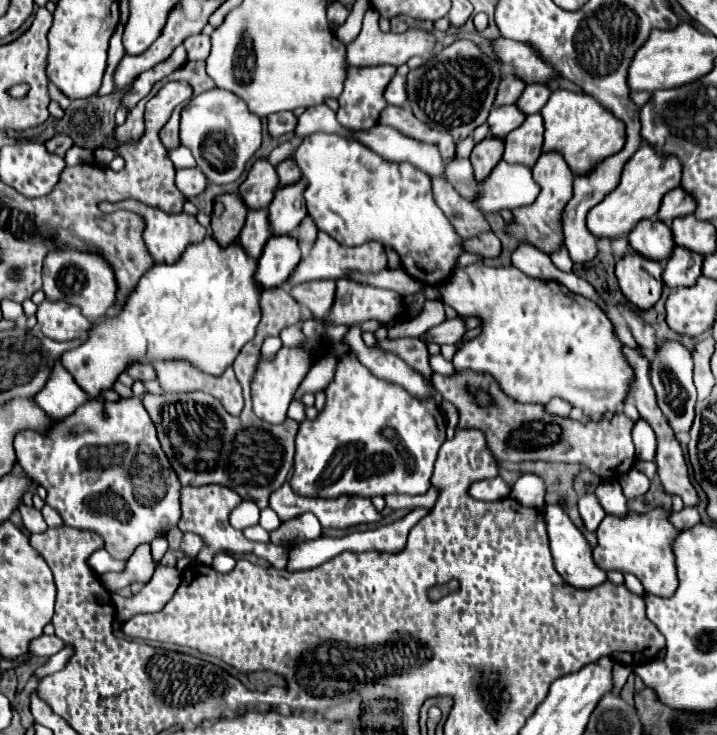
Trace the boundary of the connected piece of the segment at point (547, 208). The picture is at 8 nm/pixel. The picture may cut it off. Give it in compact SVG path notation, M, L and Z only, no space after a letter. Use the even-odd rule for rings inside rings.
M556 150L542 154L538 158L538 162L532 168L534 180L540 184L542 192L538 202L534 202L532 206L518 210L518 218L516 218L516 236L522 240L528 240L528 244L544 250L546 254L552 254L556 248L560 248L562 244L562 224L560 224L560 214L566 206L566 202L572 198L572 180L574 174L570 170L570 166L566 164L564 156Z

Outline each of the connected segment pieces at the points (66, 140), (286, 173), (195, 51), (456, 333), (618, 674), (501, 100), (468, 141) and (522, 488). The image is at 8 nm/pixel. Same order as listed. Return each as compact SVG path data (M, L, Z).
M56 134L54 138L50 138L50 140L46 142L46 146L48 146L48 150L52 150L54 154L64 156L64 154L66 154L66 150L74 146L74 142L72 142L72 138L70 138L70 136L66 136L66 134Z
M288 158L288 160L280 162L276 170L278 170L278 176L280 176L280 186L292 184L292 182L296 182L302 176L302 172L300 172L300 168L298 168L294 158Z
M196 34L184 40L184 48L188 54L188 60L206 60L210 54L210 36Z
M456 316L452 320L446 320L440 326L432 328L426 334L426 340L436 342L436 344L458 344L464 334L466 334L466 322L462 316Z
M614 664L614 694L618 694L622 690L630 672L632 672L632 668L624 668L622 664Z
M506 74L504 78L502 78L502 82L500 82L500 88L498 88L498 98L496 98L496 102L494 104L512 104L512 102L516 102L518 98L520 98L520 94L524 92L524 88L526 88L526 82L522 80L522 78L518 78L516 74Z
M472 136L460 140L460 142L456 144L456 156L460 156L460 158L468 158L470 152L472 152L472 148L474 148L474 144L476 144L476 142L474 142Z
M522 474L511 488L510 497L523 506L542 510L545 506L544 480L536 474Z

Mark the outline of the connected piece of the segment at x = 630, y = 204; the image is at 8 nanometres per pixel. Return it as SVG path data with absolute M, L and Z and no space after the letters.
M642 142L638 152L624 166L620 184L598 206L594 206L588 212L588 228L598 238L628 236L640 220L656 216L664 194L680 186L680 180L682 180L680 160L676 156L662 156L648 142Z

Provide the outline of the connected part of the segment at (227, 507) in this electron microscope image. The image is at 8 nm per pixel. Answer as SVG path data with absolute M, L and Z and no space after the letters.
M210 484L210 486L198 486L198 488L182 488L180 490L180 504L182 504L182 518L178 522L178 528L182 532L194 532L200 534L206 542L206 548L200 550L200 554L196 556L196 562L210 566L212 558L220 552L220 550L230 550L230 552L248 552L248 554L282 554L282 548L274 546L272 542L268 544L256 544L252 540L248 540L242 532L234 530L228 522L230 512L242 502L242 498L226 488L226 486L218 486L218 484Z

